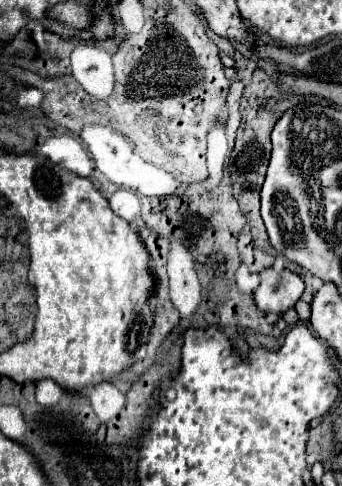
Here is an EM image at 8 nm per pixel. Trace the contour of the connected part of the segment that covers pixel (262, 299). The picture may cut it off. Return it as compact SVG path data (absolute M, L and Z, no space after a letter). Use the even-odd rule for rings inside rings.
M272 267L264 269L260 273L260 279L260 287L254 291L254 301L256 307L264 313L284 315L288 309L296 305L296 301L304 293L304 281L296 273L292 273L292 291L280 289L284 273L276 273Z

